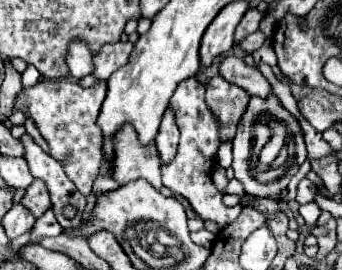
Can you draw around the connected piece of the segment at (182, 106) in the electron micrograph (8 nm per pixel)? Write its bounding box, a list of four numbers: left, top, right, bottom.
[163,77,241,227]

